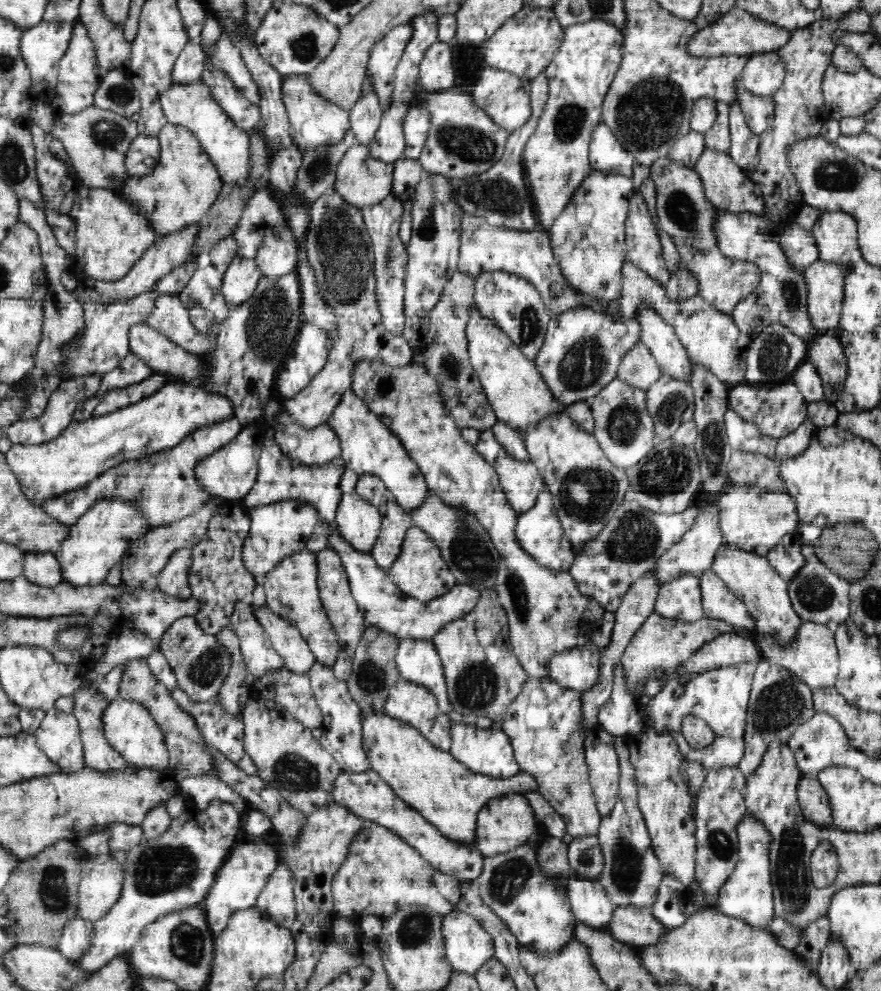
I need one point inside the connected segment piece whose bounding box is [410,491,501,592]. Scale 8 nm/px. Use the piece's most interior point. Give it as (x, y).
(466, 547)

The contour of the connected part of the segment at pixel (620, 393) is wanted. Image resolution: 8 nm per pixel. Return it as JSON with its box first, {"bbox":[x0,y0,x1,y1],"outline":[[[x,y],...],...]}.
{"bbox":[589,378,656,469],"outline":[[[616,378],[589,401],[591,416],[595,420],[594,436],[615,467],[628,469],[638,464],[656,445],[656,431],[648,412],[645,392]]]}

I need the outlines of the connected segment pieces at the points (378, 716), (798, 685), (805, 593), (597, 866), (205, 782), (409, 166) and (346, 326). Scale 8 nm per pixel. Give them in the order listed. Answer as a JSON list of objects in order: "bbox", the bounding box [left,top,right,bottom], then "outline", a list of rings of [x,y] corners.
[{"bbox":[362,710,539,847],"outline":[[[385,710],[362,711],[362,747],[370,761],[370,768],[408,807],[414,808],[454,845],[477,847],[477,817],[490,800],[509,793],[536,793],[539,790],[537,778],[526,772],[520,771],[506,779],[492,779],[471,772],[450,751],[444,752],[431,746],[415,728],[393,720],[385,714]]]},{"bbox":[738,658,814,777],"outline":[[[763,658],[757,664],[753,685],[749,696],[747,717],[745,718],[745,751],[738,767],[746,777],[752,777],[762,764],[766,750],[773,743],[788,743],[790,736],[814,713],[813,691],[795,673],[772,660]]]},{"bbox":[788,544,850,625],"outline":[[[803,544],[801,551],[804,555],[804,568],[800,568],[796,579],[788,583],[788,596],[792,600],[793,609],[803,623],[812,622],[823,625],[827,622],[842,623],[850,617],[850,582],[841,578],[819,560],[814,544]]]},{"bbox":[568,836,605,880],"outline":[[[597,836],[574,837],[568,846],[571,872],[588,880],[600,878],[605,861]]]},{"bbox":[180,774,250,818],"outline":[[[198,774],[198,776],[183,778],[180,794],[182,796],[192,796],[198,802],[196,807],[201,810],[208,808],[214,798],[232,804],[242,818],[250,809],[242,795],[232,790],[222,780],[219,780],[218,776],[209,776],[209,774]]]},{"bbox":[392,159,423,201],"outline":[[[398,159],[393,163],[392,193],[401,201],[412,199],[423,174],[419,159]]]},{"bbox":[284,190,413,431],"outline":[[[331,190],[310,205],[306,232],[306,259],[314,269],[319,294],[337,316],[337,338],[329,344],[329,356],[322,371],[296,396],[287,399],[284,409],[297,426],[312,431],[330,418],[341,394],[350,389],[350,368],[356,358],[370,358],[387,367],[409,365],[413,353],[401,336],[386,331],[376,299],[374,276],[375,252],[367,235],[361,209],[348,204]]]}]

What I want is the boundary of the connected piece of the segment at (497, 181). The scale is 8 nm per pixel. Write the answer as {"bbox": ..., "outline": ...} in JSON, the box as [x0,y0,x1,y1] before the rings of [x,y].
{"bbox":[449,71,548,231],"outline":[[[542,71],[531,81],[530,97],[532,99],[532,116],[518,131],[508,134],[505,142],[505,151],[502,158],[486,172],[478,173],[470,178],[451,177],[449,184],[455,190],[455,203],[464,212],[472,216],[484,217],[491,225],[510,229],[513,231],[538,231],[540,230],[533,212],[531,212],[530,192],[527,191],[526,183],[523,182],[523,168],[521,156],[523,146],[532,136],[537,125],[537,120],[542,114],[548,99],[548,77]]]}

